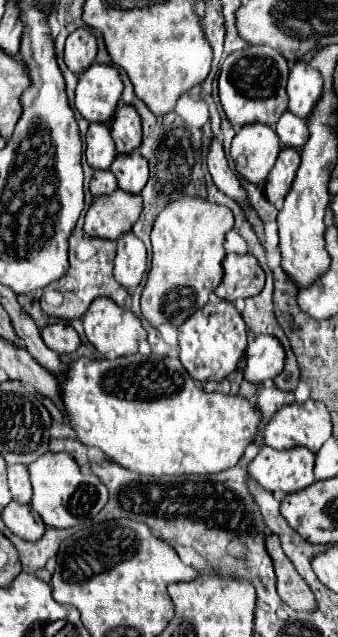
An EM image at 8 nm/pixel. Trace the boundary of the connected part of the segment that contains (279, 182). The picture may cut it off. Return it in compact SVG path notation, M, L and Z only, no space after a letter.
M291 147L281 149L277 163L271 169L267 183L265 183L265 197L271 203L277 203L279 199L283 199L289 193L295 173L299 169L299 163L301 163L301 155L297 149L291 149Z

